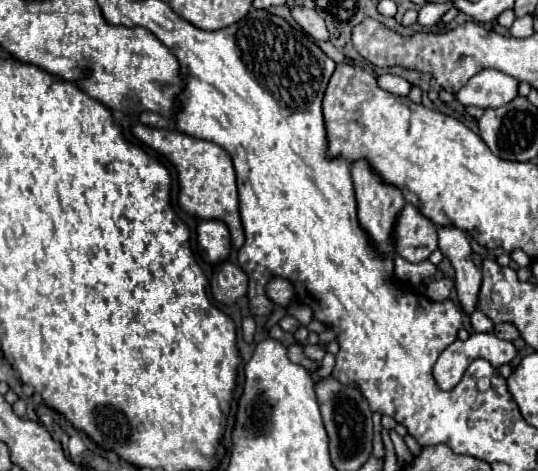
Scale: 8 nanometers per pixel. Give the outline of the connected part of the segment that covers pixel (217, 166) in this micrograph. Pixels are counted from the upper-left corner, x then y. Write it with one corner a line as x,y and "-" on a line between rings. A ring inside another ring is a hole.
133,124
131,132
135,138
139,138
143,144
163,154
175,166
177,178
179,178
177,202
181,210
197,218
217,218
225,222
231,230
231,244
235,250
239,250
245,240
245,234
243,234
243,226
239,218
235,170
233,170
233,162
229,154
215,142
199,140
177,130
159,130
159,128
151,128
145,124

